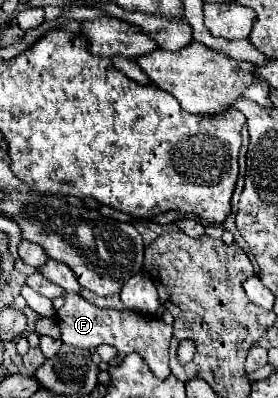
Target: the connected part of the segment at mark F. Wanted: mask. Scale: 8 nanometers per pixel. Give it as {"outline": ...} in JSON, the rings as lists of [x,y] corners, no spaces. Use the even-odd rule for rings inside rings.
{"outline":[[[65,295],[63,307],[57,311],[61,341],[73,347],[83,347],[87,351],[95,351],[99,345],[107,343],[117,349],[119,357],[127,353],[137,353],[149,365],[155,377],[165,379],[169,375],[169,341],[173,337],[173,327],[165,325],[157,317],[143,317],[129,311],[115,309],[99,309],[85,301],[81,295]]]}

